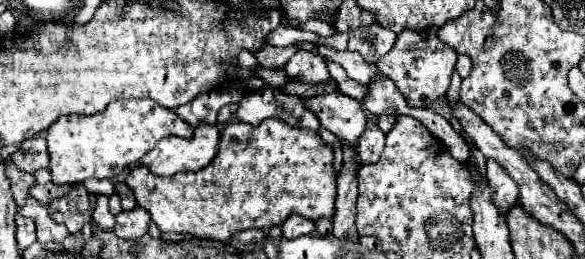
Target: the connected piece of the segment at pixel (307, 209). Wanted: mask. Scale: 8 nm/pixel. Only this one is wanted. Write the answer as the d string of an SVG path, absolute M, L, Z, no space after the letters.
M269 118L259 126L229 122L221 134L221 150L215 162L197 172L179 172L171 178L151 176L147 168L135 166L127 176L127 186L133 190L135 200L145 208L161 232L185 232L197 238L209 238L227 242L239 230L269 230L283 224L289 214L301 214L309 220L319 216L331 216L335 210L335 170L333 170L333 150L323 144L321 136L313 130L293 128L283 120Z

